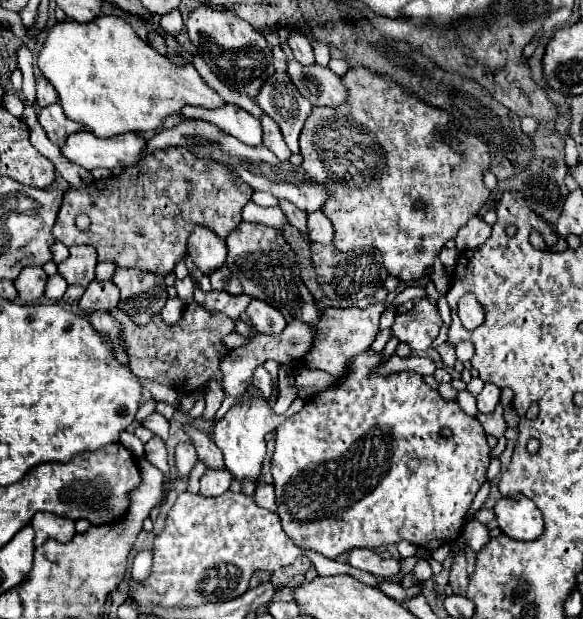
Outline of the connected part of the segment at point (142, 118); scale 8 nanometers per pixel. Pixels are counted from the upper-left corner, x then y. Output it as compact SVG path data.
M96 16L92 22L72 22L64 20L50 28L50 34L38 52L38 68L48 78L48 82L56 88L60 106L64 114L94 132L98 138L110 138L124 132L144 132L154 130L162 124L162 120L170 114L178 114L184 106L204 106L204 108L220 108L224 106L224 98L212 90L202 76L196 72L192 64L180 68L174 66L168 58L160 56L154 48L150 48L134 28L120 16Z

